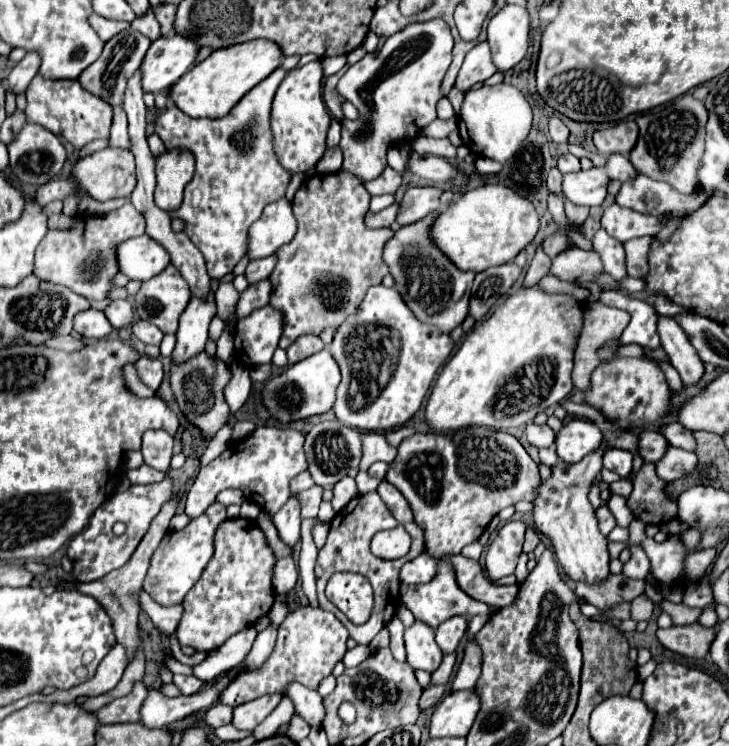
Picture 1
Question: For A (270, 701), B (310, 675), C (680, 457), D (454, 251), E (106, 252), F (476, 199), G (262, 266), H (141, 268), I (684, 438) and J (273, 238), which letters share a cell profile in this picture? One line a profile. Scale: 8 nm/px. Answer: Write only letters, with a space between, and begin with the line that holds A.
A
B
C
D F
E
G
H
I
J

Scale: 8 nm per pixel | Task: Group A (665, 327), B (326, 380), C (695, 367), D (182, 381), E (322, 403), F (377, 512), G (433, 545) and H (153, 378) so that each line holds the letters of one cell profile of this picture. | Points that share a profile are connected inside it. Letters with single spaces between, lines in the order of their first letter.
A C
B E
D
F
G
H

